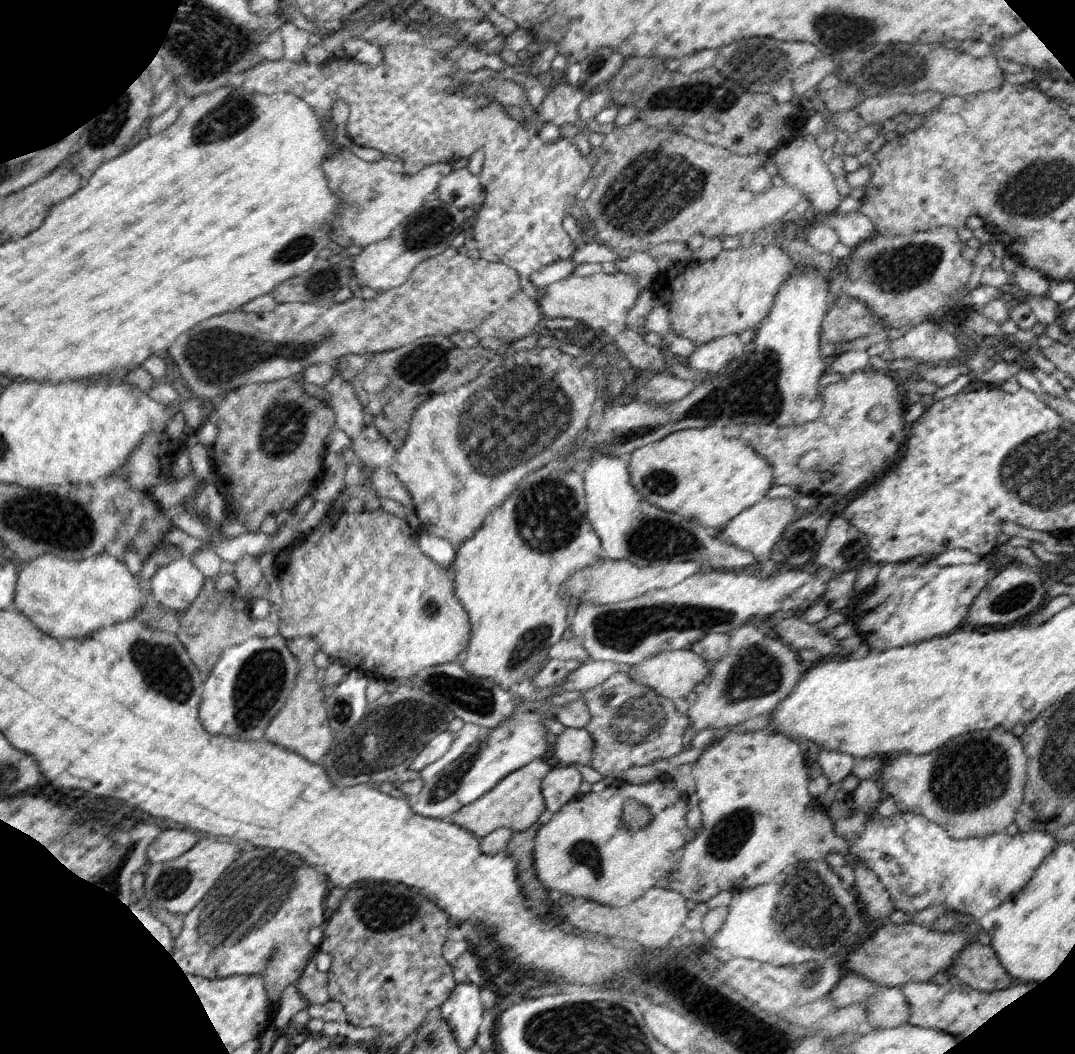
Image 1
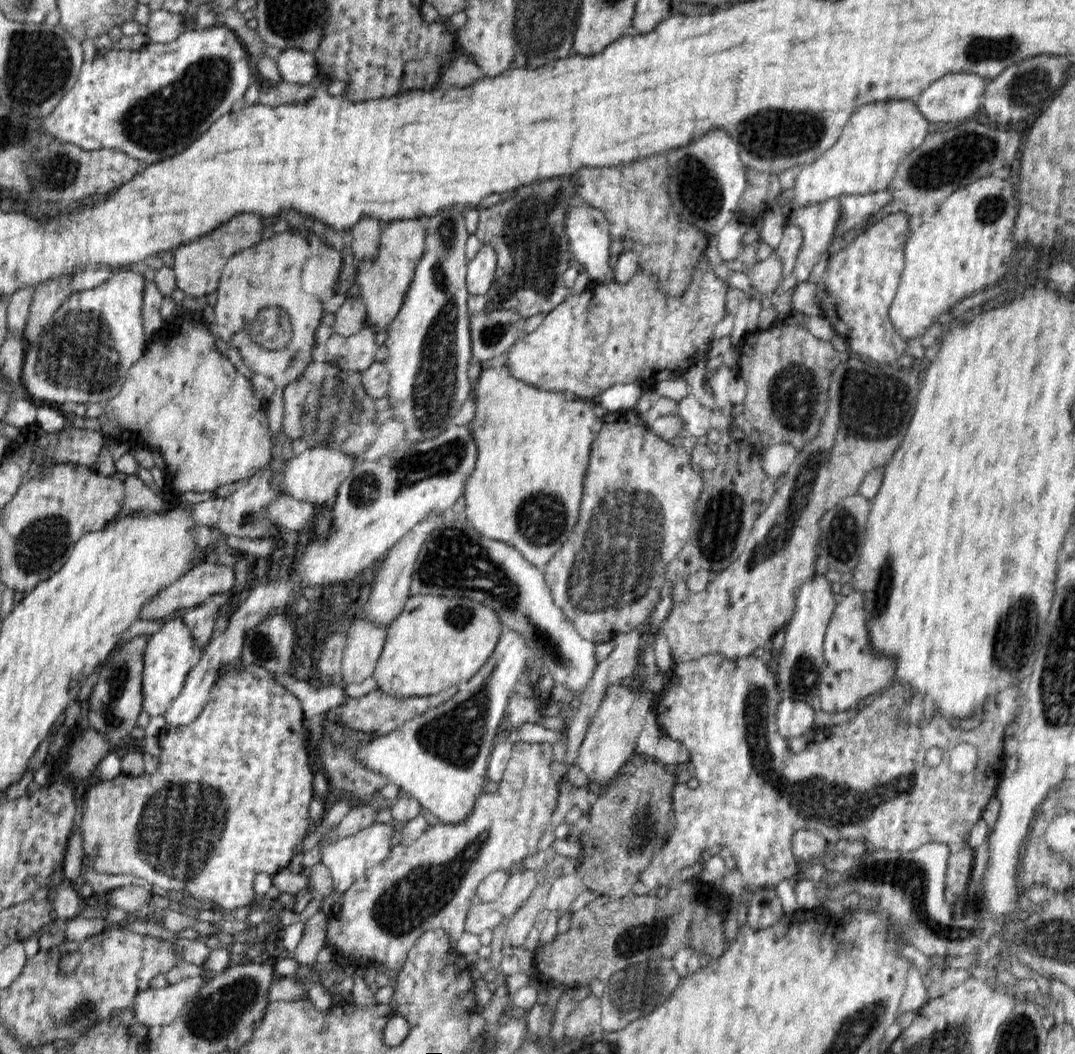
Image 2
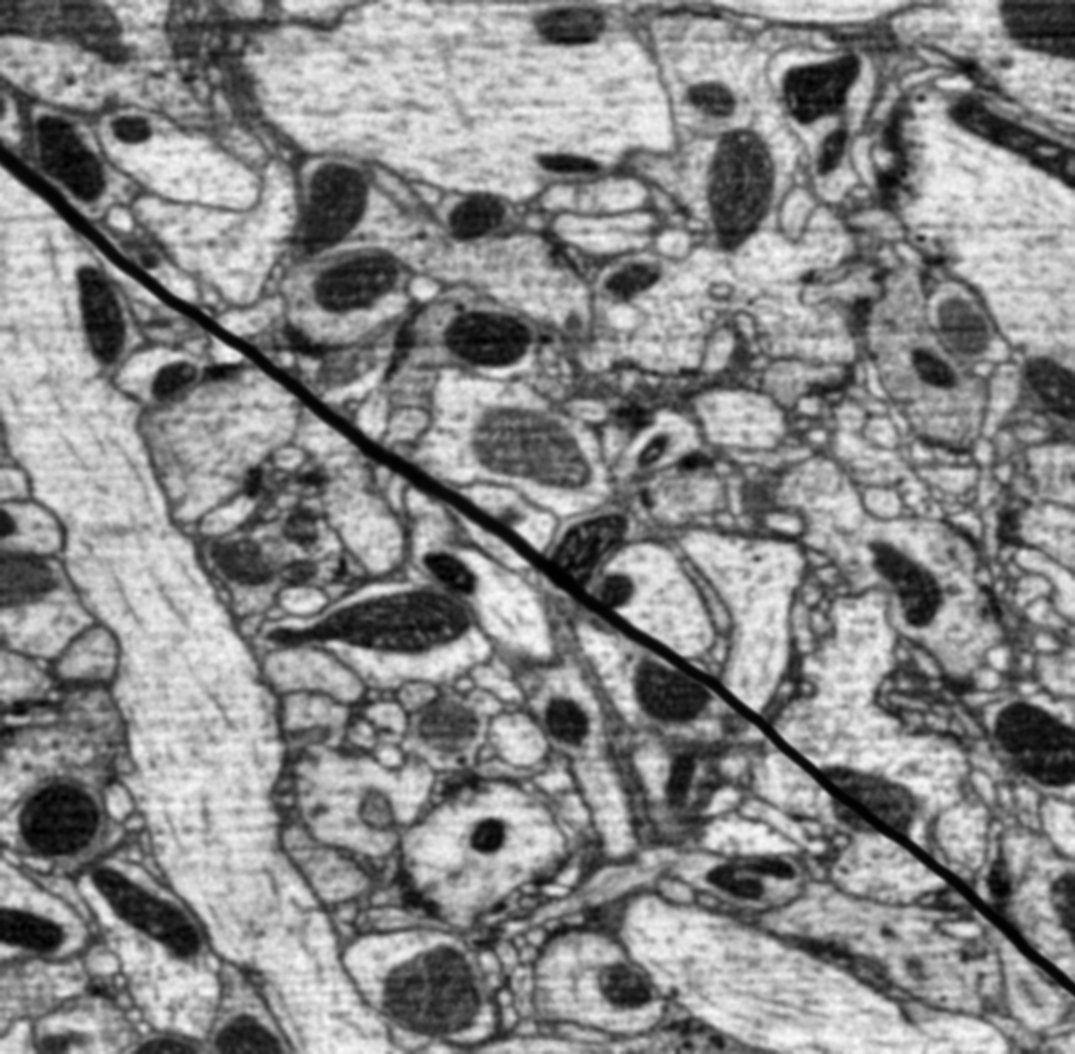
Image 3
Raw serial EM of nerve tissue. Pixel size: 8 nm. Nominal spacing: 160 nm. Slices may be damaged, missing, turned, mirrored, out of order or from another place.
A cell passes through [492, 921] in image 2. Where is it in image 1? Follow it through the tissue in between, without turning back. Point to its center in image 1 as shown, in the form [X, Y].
[853, 228]

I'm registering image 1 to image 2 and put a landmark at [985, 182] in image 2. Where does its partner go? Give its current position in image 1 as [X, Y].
[3, 473]

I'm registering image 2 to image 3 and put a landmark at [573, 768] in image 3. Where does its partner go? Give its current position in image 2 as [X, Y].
[262, 528]

